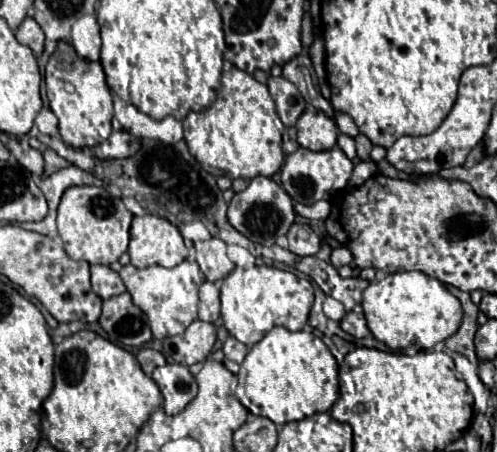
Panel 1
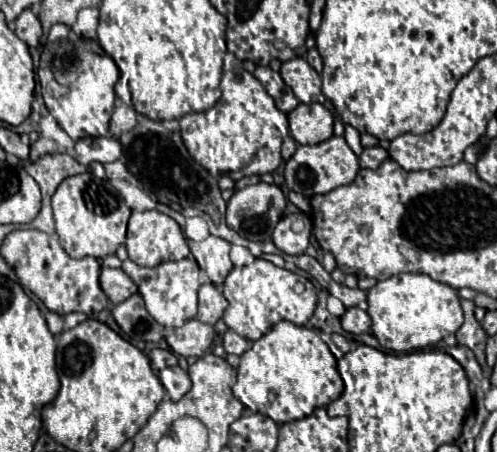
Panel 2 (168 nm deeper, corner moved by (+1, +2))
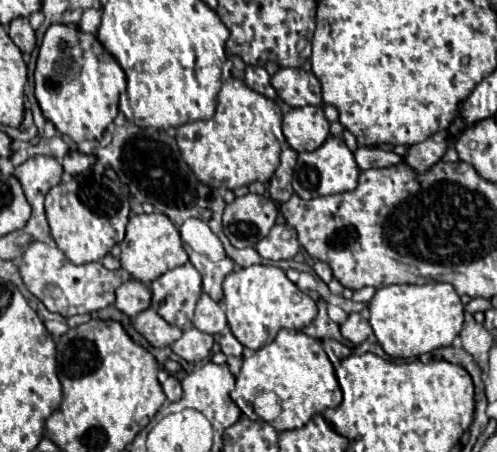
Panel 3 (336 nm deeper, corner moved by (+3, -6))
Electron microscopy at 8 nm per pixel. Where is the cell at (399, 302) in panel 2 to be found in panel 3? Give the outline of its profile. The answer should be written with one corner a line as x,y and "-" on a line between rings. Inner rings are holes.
446,282
430,284
392,284
376,290
368,304
370,326
382,350
390,358
416,358
442,346
450,346
460,334
464,322
464,306
460,296

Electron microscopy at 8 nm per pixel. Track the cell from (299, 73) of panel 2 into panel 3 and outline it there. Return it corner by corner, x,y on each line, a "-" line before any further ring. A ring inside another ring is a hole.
280,68
272,76
272,86
276,88
280,100
290,108
322,106
320,82
304,68

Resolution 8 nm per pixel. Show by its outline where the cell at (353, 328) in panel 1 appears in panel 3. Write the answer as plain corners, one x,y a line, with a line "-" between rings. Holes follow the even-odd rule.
350,314
348,320
340,326
340,330
342,330
342,336
356,346
372,338
372,326
368,324
366,318
362,318
362,314

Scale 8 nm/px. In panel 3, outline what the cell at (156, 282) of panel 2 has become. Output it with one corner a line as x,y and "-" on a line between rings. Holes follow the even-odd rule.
190,262
178,268
168,270
166,274
162,274
160,278
150,282
150,292
152,292
152,304
154,310
172,326
178,328
186,328
192,324
192,316
194,316
194,306
196,300
200,298
200,294
206,294
202,289
202,276

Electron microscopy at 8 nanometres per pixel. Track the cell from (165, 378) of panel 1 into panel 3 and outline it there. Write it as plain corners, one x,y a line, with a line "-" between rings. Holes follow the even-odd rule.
168,376
168,378
162,382
162,388
164,388
164,394
166,394
166,398
168,398
170,402
180,400
180,396
182,396
182,386
180,386
178,378

